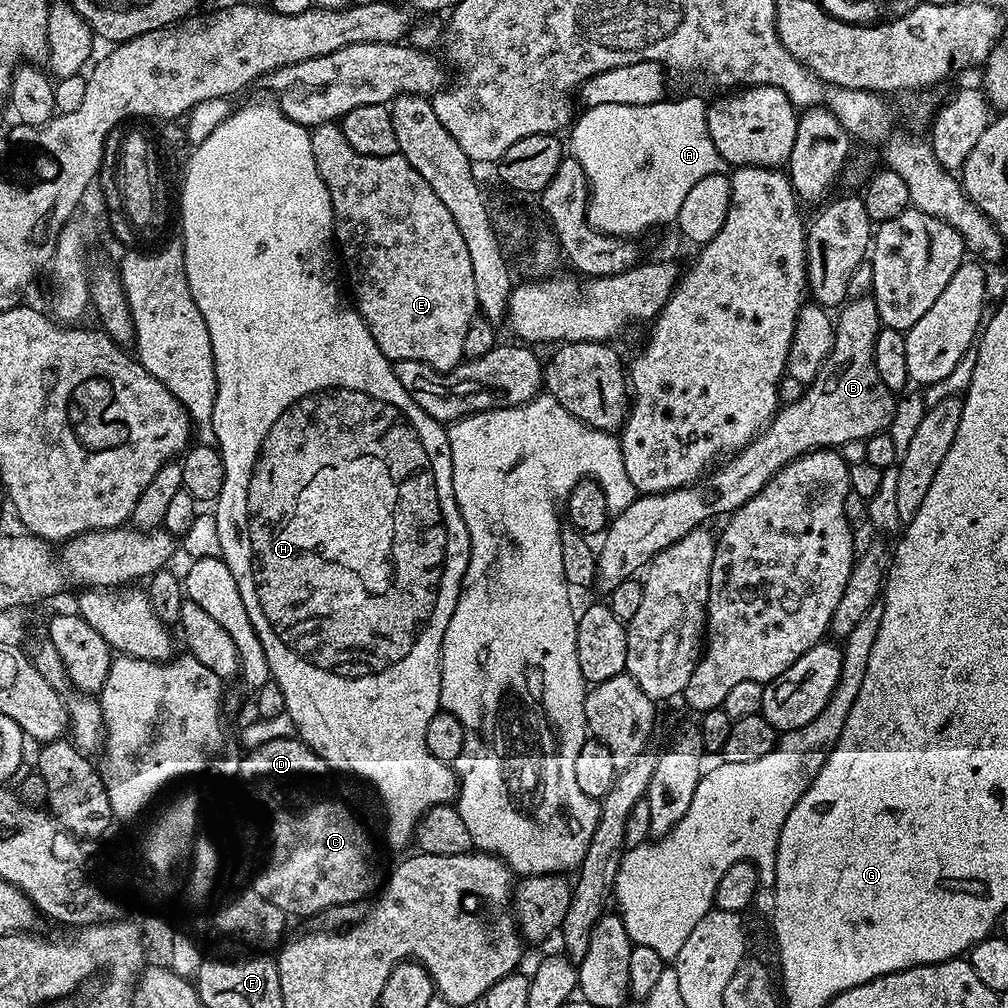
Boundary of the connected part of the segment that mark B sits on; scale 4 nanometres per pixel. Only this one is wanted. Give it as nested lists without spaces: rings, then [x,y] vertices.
[[[867,294],[860,299],[849,299],[839,312],[840,317],[837,315],[834,320],[836,325],[834,346],[826,362],[821,366],[819,374],[812,379],[811,384],[807,385],[803,396],[785,403],[777,411],[771,424],[761,435],[723,463],[726,465],[722,468],[717,467],[709,471],[707,475],[696,483],[688,485],[687,488],[637,495],[636,500],[630,502],[630,506],[626,506],[626,510],[615,513],[609,519],[608,526],[604,529],[602,539],[599,541],[601,544],[598,544],[596,570],[599,587],[610,590],[618,586],[618,582],[633,579],[639,568],[640,571],[647,569],[656,553],[666,550],[666,546],[678,542],[678,538],[690,534],[690,530],[708,522],[704,520],[712,520],[715,516],[724,518],[736,512],[743,504],[750,502],[750,498],[754,498],[754,494],[758,494],[758,490],[762,490],[762,486],[766,486],[766,482],[770,482],[770,478],[774,478],[774,474],[781,472],[790,461],[805,456],[808,452],[817,452],[819,448],[840,450],[843,449],[843,444],[859,445],[874,434],[889,431],[893,427],[891,424],[896,416],[897,397],[888,389],[886,382],[882,382],[874,366],[874,342],[882,327],[876,302],[871,295]]]

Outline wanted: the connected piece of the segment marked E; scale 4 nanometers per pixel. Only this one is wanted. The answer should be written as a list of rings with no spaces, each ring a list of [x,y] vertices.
[[[336,122],[317,124],[311,133],[310,150],[314,150],[318,174],[322,174],[326,190],[330,190],[334,240],[343,267],[344,264],[348,267],[347,287],[356,311],[366,322],[370,334],[374,334],[378,350],[393,362],[413,360],[429,364],[435,371],[449,372],[465,359],[462,341],[466,339],[470,322],[478,315],[470,254],[458,225],[450,218],[450,210],[442,206],[426,178],[422,178],[404,156],[358,154],[358,150],[346,142]]]

